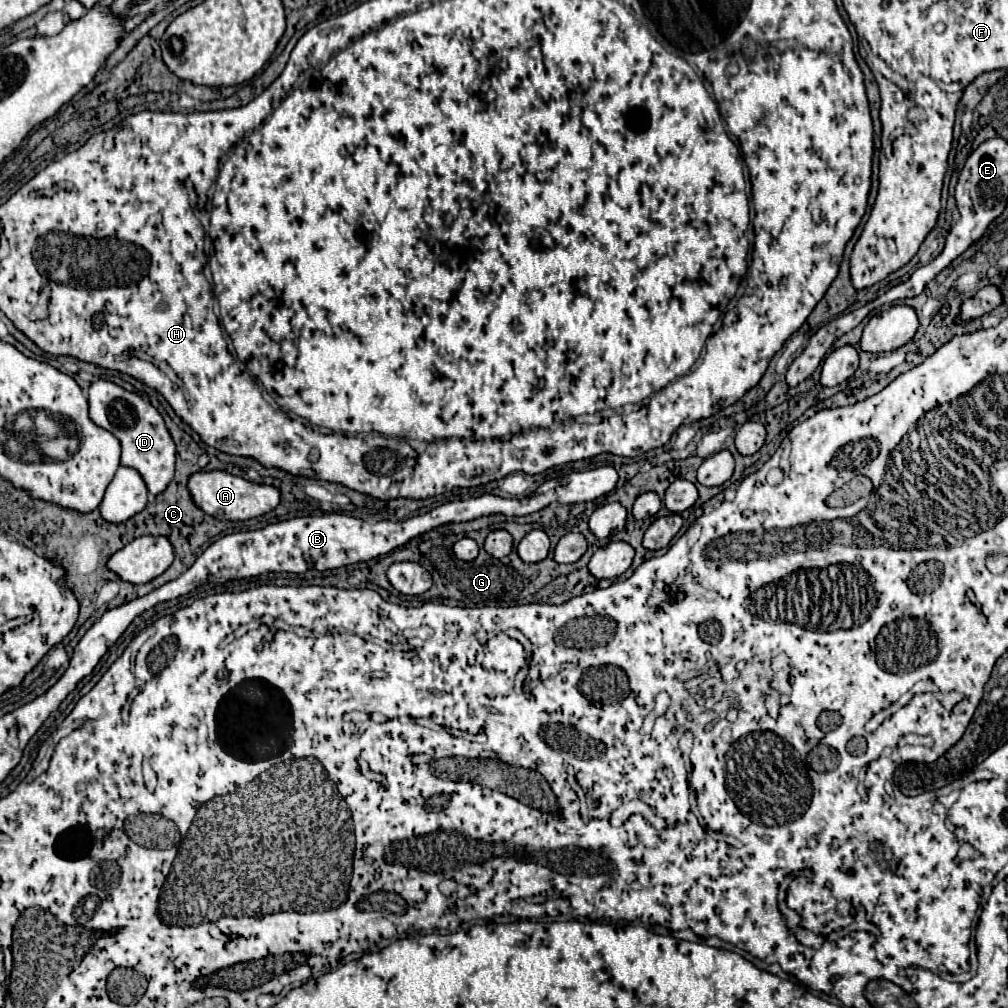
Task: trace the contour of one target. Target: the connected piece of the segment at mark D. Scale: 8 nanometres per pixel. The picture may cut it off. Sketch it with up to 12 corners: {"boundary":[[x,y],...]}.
{"boundary":[[109,380],[89,388],[91,420],[119,438],[157,496],[175,472],[163,416]]}

